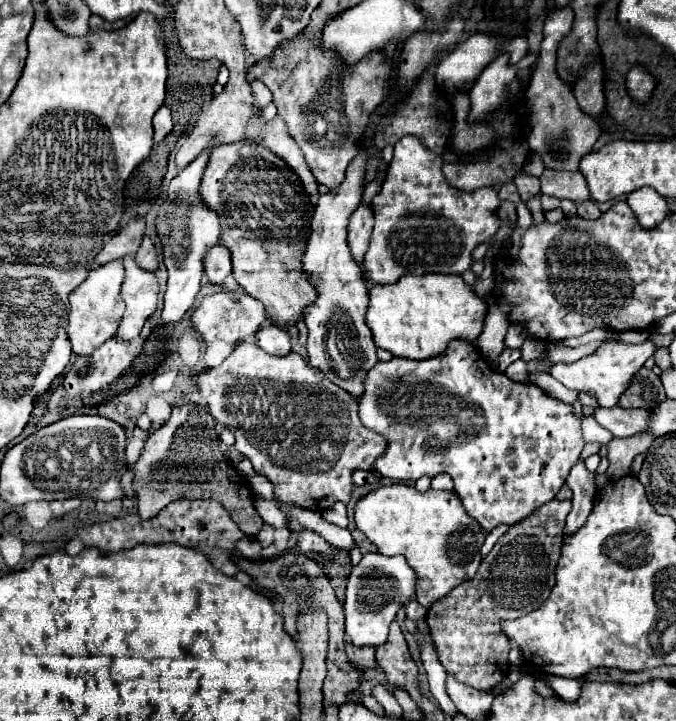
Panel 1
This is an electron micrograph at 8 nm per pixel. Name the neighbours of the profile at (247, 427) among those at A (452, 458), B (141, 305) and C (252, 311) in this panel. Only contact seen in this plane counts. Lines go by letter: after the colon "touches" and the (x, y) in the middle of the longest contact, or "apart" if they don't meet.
A: touches (373, 430)
B: apart
C: touches (242, 340)

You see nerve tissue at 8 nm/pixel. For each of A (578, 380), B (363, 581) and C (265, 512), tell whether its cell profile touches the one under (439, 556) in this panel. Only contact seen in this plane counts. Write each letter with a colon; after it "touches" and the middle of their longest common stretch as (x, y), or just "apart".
A: apart
B: touches (408, 565)
C: apart

